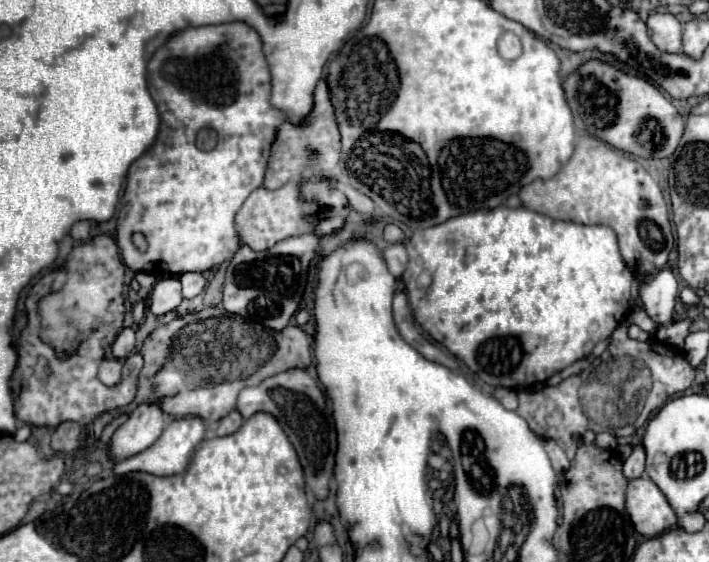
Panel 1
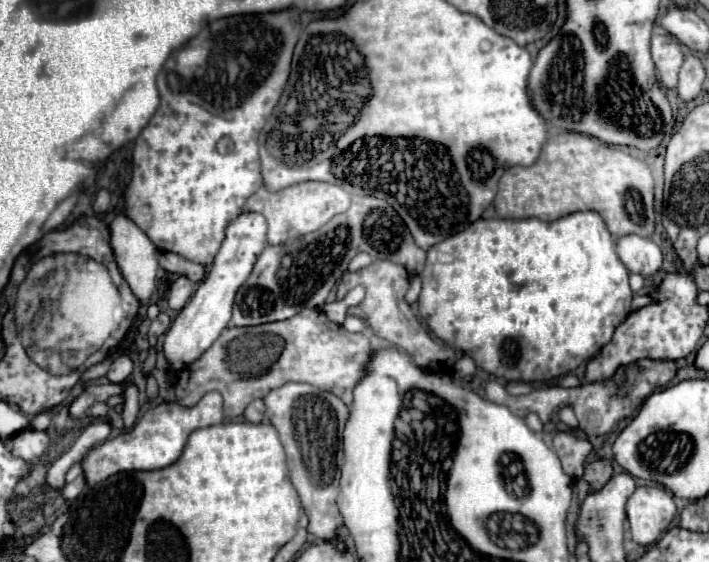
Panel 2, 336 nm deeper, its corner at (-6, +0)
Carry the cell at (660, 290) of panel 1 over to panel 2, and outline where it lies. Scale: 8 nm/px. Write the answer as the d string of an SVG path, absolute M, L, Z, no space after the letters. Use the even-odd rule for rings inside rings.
M624 235L616 239L616 253L628 271L640 273L644 277L656 273L662 265L660 247L648 237Z

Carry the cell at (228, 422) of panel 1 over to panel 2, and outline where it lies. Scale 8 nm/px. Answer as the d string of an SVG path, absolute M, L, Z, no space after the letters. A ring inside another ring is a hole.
M262 399L252 401L252 403L246 407L244 417L246 417L246 421L250 421L250 423L262 423L262 421L264 421L264 401L262 401Z

